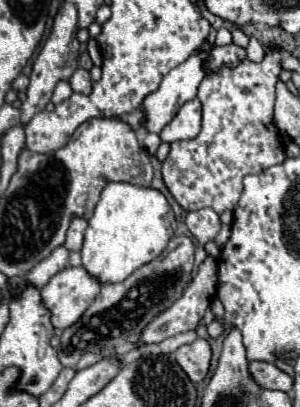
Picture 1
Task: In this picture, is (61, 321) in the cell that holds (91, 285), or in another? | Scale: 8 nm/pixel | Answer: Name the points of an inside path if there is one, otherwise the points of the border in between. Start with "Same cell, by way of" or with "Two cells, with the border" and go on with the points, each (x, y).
Same cell, by way of (68, 298)

